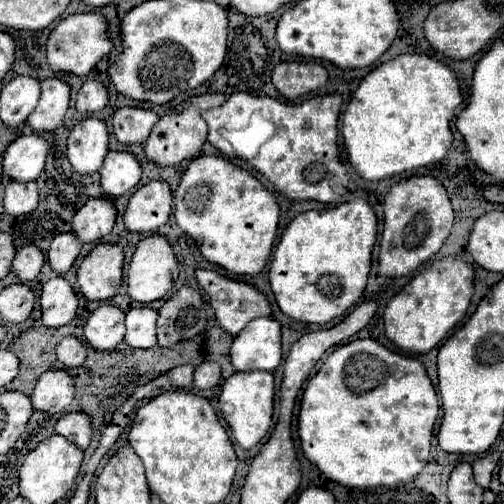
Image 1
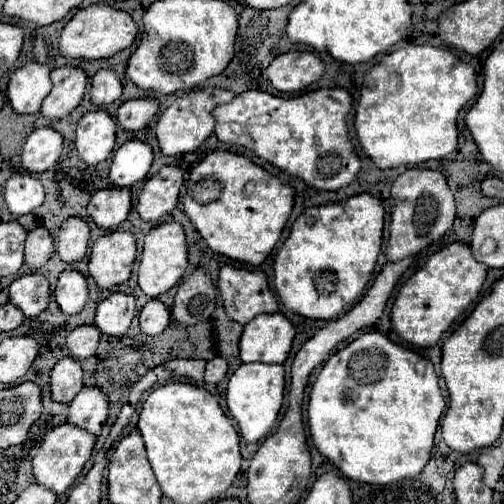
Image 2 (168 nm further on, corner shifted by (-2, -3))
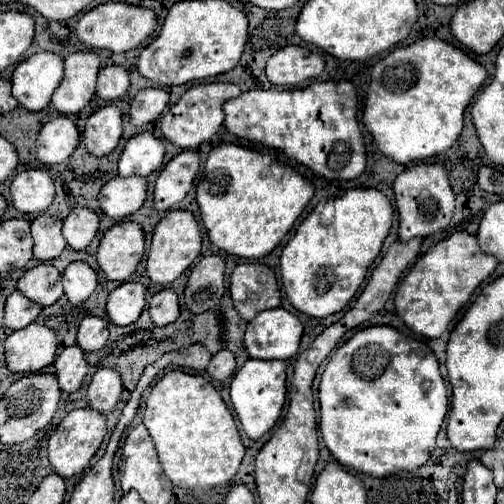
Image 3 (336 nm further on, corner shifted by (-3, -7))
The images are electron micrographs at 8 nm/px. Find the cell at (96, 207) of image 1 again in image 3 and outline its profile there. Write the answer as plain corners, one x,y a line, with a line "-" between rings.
132,175
132,177
114,177
110,179
100,195
100,209
112,217
112,219
124,219
132,213
136,213
148,195
148,183
144,177

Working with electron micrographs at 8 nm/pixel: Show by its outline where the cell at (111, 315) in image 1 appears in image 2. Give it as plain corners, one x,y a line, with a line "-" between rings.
111,293
99,303
95,313
95,327
103,335
123,335
135,315
135,299
127,293

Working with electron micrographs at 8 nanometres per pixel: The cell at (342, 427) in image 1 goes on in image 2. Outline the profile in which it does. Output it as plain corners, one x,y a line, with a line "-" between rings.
365,333
351,341
345,349
329,357
319,371
307,407
307,423
315,449
327,457
345,479
371,485
389,485
415,477
431,459
435,429
445,411
435,369
429,359
405,349
381,333

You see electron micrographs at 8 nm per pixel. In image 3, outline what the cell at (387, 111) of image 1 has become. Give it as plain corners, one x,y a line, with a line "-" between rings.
438,37
398,47
372,67
364,125
378,149
400,165
424,161
452,147
464,127
464,109
486,81
486,69
464,49

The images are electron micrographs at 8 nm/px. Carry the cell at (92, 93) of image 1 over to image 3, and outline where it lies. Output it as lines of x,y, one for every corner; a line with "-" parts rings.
106,65
98,73
96,95
102,97
104,101
124,97
128,87
130,87
130,77
128,77
128,71
122,65

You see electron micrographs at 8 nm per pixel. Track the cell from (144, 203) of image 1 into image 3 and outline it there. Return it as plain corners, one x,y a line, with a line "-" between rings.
182,151
172,157
160,171
154,185
154,207
158,211
170,211
192,189
194,177
200,169
200,157
196,151

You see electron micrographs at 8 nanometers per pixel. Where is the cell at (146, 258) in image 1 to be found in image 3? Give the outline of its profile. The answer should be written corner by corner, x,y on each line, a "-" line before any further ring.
176,209
176,211
168,211
160,223
154,229
152,235
152,245
150,245
150,253
148,253
148,261
146,261
146,271
148,277
152,279
152,283
166,287
172,281
176,281
200,255
200,247
202,247
202,229
198,225
198,221
194,219
194,215
186,209

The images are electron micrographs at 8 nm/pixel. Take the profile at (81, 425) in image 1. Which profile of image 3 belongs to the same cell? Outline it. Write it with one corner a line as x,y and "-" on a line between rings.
102,367
94,373
90,387
88,387
88,399
90,407
106,415
112,411
122,395
122,377
116,369

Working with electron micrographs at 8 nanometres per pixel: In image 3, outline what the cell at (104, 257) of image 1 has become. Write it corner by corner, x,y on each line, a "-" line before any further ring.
136,221
112,225
98,245
98,265
106,279
128,281
144,255
144,231

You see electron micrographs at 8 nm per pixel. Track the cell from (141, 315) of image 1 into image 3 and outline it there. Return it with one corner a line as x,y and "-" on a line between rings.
162,289
150,299
150,317
156,325
170,325
180,315
180,301
172,289

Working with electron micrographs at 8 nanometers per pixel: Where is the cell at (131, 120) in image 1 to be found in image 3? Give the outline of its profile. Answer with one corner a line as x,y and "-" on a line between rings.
142,89
130,103
130,123
144,127
154,123
166,109
170,95
166,89

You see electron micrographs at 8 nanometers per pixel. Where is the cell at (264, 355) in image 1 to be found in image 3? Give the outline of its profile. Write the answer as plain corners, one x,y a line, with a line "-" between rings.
284,307
260,311
246,329
244,345
252,359
290,359
298,353
302,321

